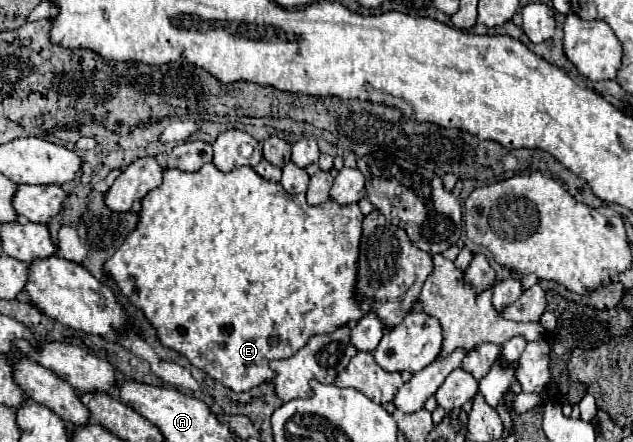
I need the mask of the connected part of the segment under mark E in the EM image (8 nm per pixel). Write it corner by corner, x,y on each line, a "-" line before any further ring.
212,162
204,164
196,172
184,172
178,168
166,168
162,174
162,184
150,190
142,198
142,208
138,214
136,228
126,236
124,244
112,254
110,260
104,262
104,270
114,278
120,292
138,308
142,310
144,318
156,330
160,344
180,352
194,364
196,368
204,370
214,380
222,382
226,388
234,392
246,392
262,382
270,382
274,372
270,370
270,360
282,360
294,356
302,346
306,346
308,338
314,334
330,334
348,320
360,320
370,312
370,300
356,304
352,298
354,282
356,282
356,260
358,260
358,244
362,236
362,218
358,204
340,206
334,200
328,200
320,206
308,206
304,194
288,194
280,184
266,182
258,176
250,166
242,166
228,174
222,174

